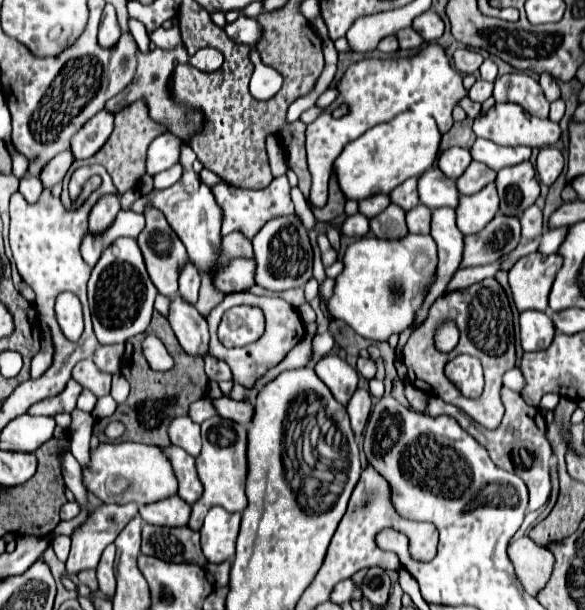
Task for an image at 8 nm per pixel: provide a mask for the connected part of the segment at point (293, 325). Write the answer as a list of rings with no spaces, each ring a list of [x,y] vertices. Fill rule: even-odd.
[[[235,292],[235,294],[225,296],[225,300],[219,302],[219,304],[209,312],[207,324],[209,324],[209,332],[211,332],[209,354],[213,354],[215,358],[225,360],[225,362],[229,364],[231,372],[233,372],[235,382],[239,382],[239,384],[243,384],[243,386],[253,386],[253,382],[255,382],[259,376],[263,376],[271,366],[277,366],[277,364],[285,358],[285,354],[287,354],[287,352],[303,338],[303,334],[305,334],[303,322],[301,322],[301,318],[299,318],[297,310],[295,310],[291,304],[287,304],[283,298],[275,298],[275,296],[273,296],[273,298],[255,296],[255,294],[251,294],[251,292]],[[239,304],[261,306],[263,312],[265,312],[265,316],[267,316],[267,330],[265,330],[265,334],[263,334],[259,340],[255,340],[253,344],[247,344],[247,346],[243,346],[243,348],[233,348],[233,350],[229,350],[229,348],[225,348],[225,346],[219,342],[219,338],[217,338],[217,326],[219,326],[219,322],[221,322],[223,312],[229,310],[231,306],[239,306]]]

